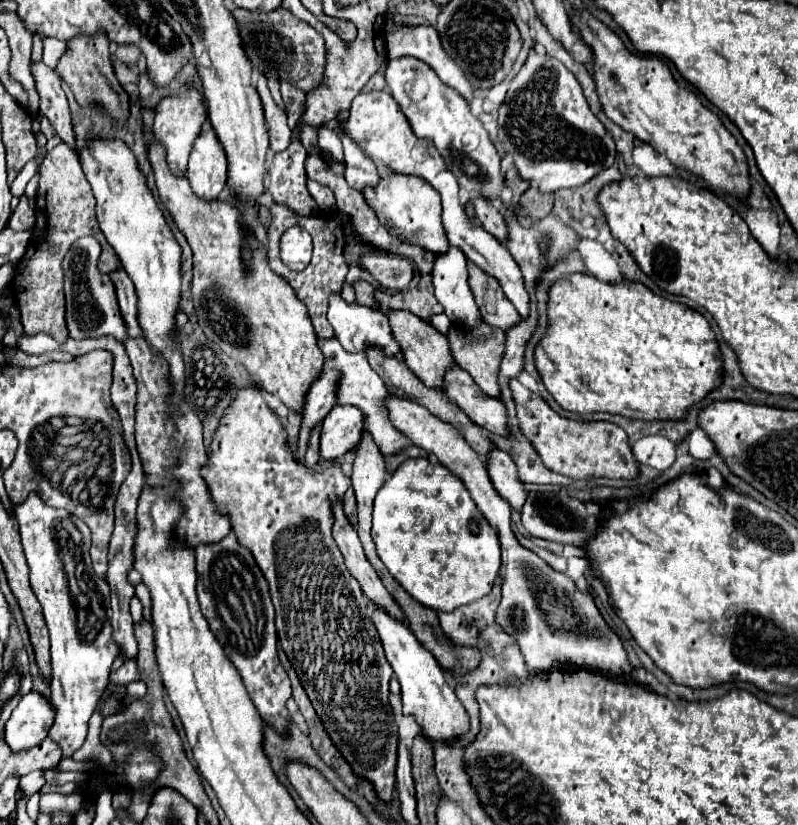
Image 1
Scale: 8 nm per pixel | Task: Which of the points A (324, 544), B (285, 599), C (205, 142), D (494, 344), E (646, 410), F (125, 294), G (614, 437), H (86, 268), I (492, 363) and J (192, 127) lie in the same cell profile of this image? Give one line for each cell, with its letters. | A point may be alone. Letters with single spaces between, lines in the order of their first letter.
A B
C
D I
E
F
G
H
J

